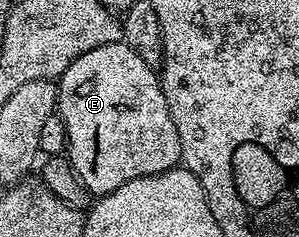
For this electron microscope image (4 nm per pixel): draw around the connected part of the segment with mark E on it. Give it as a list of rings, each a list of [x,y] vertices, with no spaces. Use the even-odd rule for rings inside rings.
[[[119,41],[88,49],[88,53],[76,57],[76,61],[68,65],[57,84],[56,114],[66,126],[68,158],[91,196],[107,195],[112,189],[120,189],[124,181],[164,173],[179,166],[182,158],[180,133],[176,133],[176,125],[172,125],[172,113],[168,113],[168,101],[162,92],[159,72],[132,53],[127,43]]]

